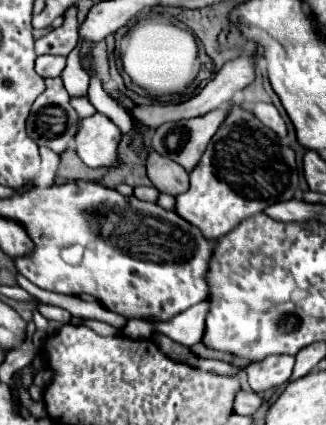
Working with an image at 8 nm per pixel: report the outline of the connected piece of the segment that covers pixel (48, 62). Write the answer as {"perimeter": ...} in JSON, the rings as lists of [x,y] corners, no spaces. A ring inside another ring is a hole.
{"perimeter":[[[46,54],[46,56],[38,56],[38,58],[36,58],[36,72],[38,72],[42,78],[60,76],[62,70],[64,70],[64,66],[66,66],[66,58],[62,58],[62,56]]]}

